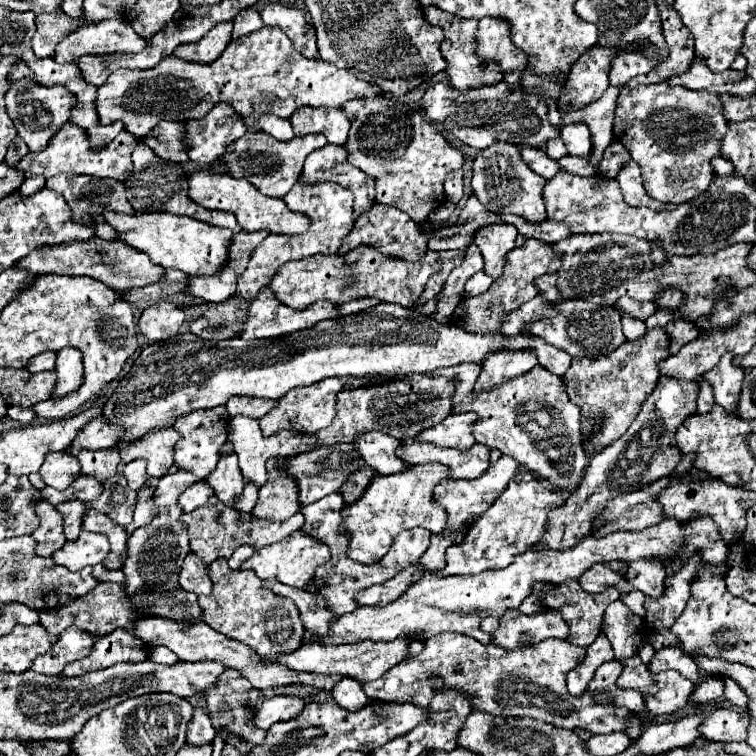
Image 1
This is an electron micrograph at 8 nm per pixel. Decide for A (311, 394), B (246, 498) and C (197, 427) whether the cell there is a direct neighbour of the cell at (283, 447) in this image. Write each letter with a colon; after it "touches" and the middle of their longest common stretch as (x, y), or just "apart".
A: touches (281, 430)
B: touches (253, 483)
C: touches (227, 428)

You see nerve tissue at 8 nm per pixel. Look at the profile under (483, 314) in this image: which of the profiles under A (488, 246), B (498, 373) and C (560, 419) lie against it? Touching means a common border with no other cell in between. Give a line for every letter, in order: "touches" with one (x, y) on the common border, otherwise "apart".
A: touches (503, 263)
B: apart
C: apart

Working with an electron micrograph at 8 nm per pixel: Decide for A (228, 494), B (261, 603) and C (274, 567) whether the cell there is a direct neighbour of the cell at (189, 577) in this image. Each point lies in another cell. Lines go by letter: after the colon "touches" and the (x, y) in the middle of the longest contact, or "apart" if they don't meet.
A: apart
B: touches (211, 583)
C: apart

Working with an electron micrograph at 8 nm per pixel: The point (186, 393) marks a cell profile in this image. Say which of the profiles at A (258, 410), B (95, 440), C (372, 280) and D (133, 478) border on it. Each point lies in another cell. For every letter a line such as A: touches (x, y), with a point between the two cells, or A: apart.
A: touches (250, 396)
B: touches (116, 424)
C: touches (396, 304)
D: apart

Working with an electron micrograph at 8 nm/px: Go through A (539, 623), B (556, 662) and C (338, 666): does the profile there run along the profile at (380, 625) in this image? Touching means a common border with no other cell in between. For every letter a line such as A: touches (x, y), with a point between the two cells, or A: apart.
A: touches (507, 611)
B: touches (462, 634)
C: touches (362, 640)

